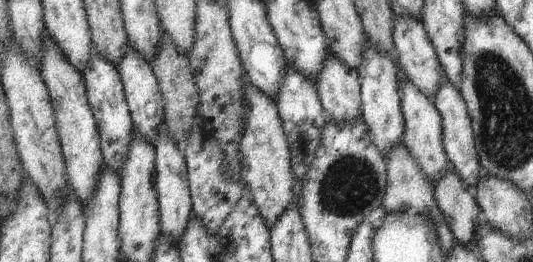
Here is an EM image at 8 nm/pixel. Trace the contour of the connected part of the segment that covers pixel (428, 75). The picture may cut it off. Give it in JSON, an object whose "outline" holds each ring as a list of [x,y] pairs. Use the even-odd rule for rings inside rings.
{"outline":[[[394,17],[392,43],[406,80],[431,100],[437,92],[442,68],[421,22],[413,17]]]}

